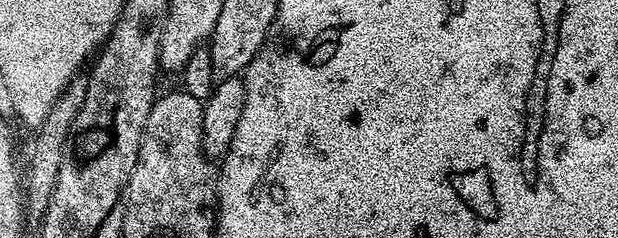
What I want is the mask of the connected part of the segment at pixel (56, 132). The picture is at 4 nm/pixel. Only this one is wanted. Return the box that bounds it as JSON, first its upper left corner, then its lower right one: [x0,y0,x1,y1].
[26,79,87,221]

